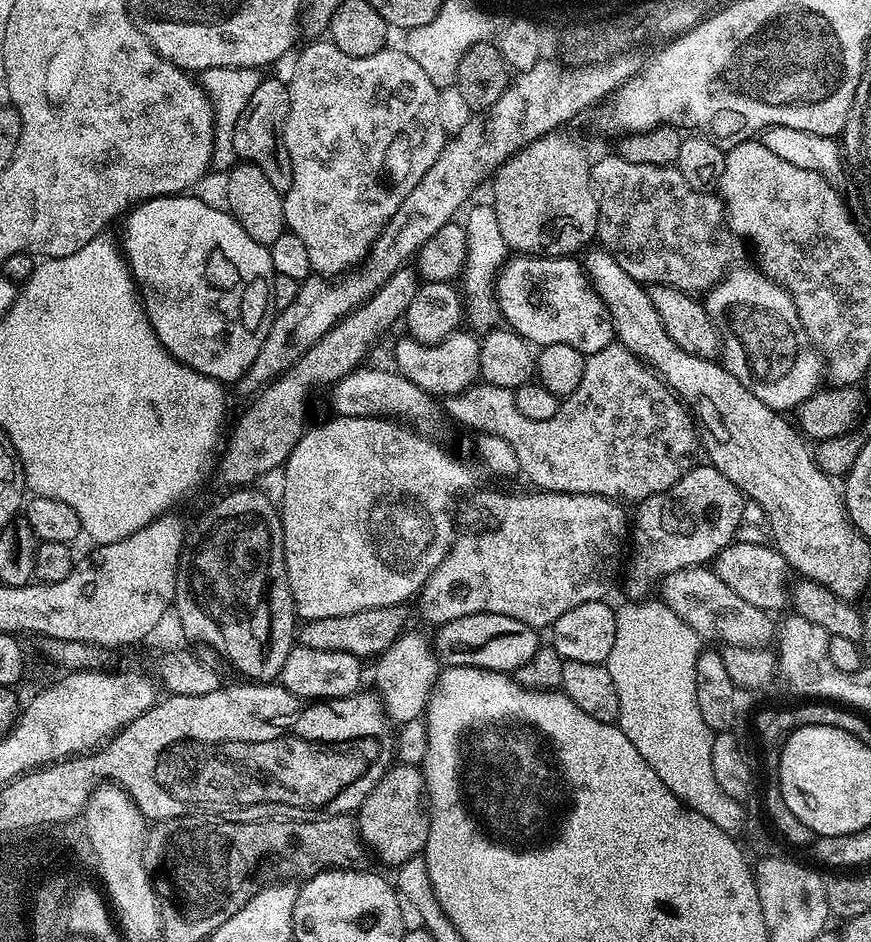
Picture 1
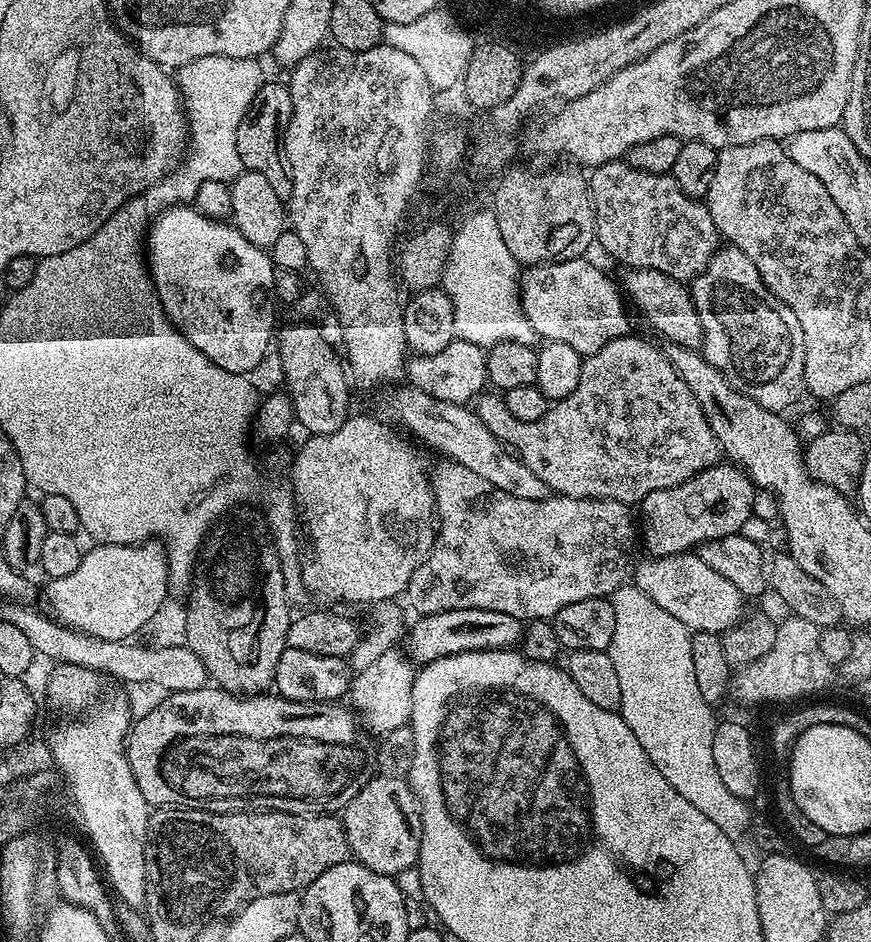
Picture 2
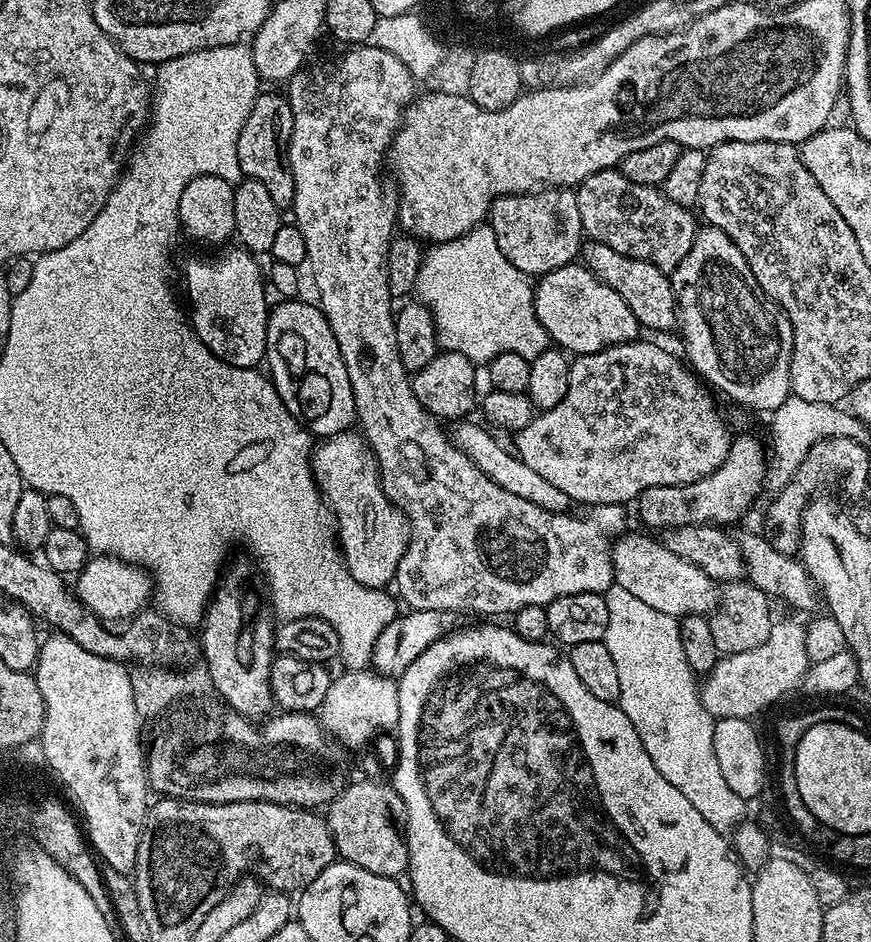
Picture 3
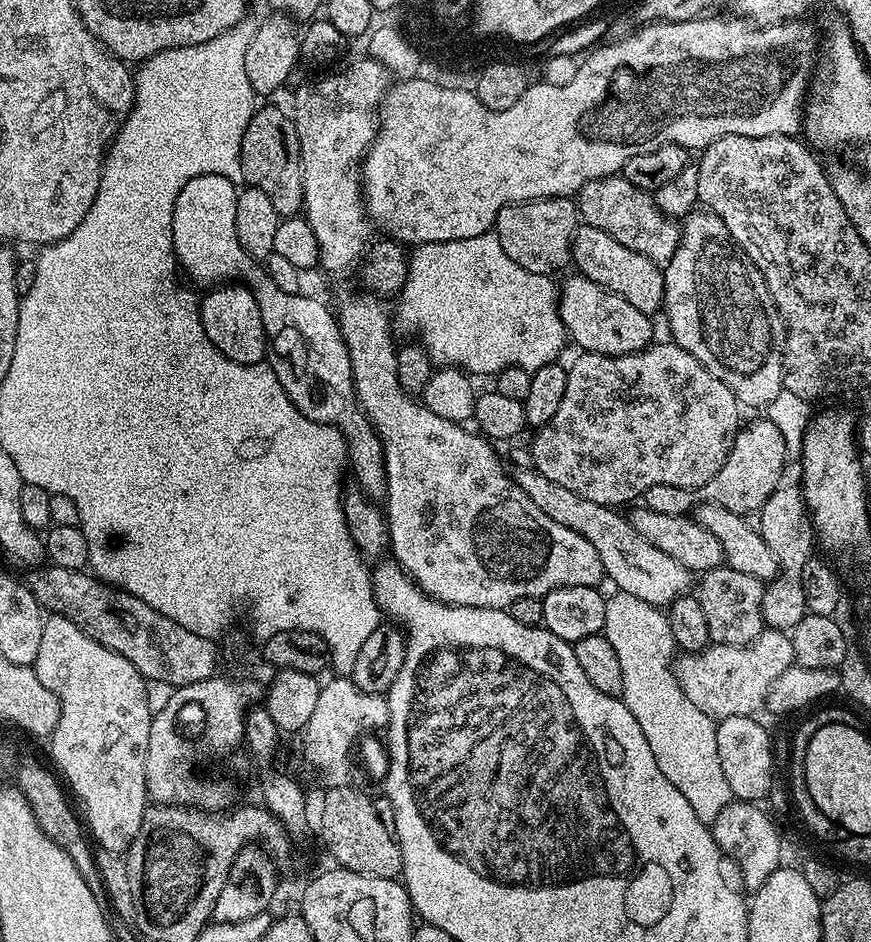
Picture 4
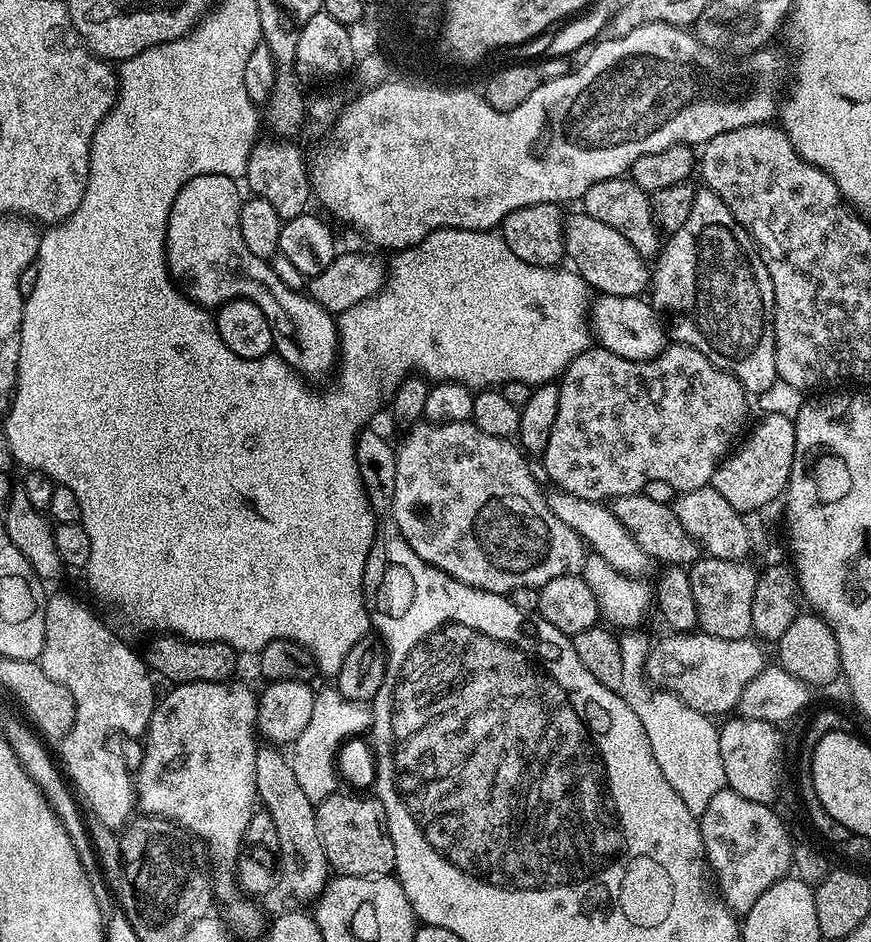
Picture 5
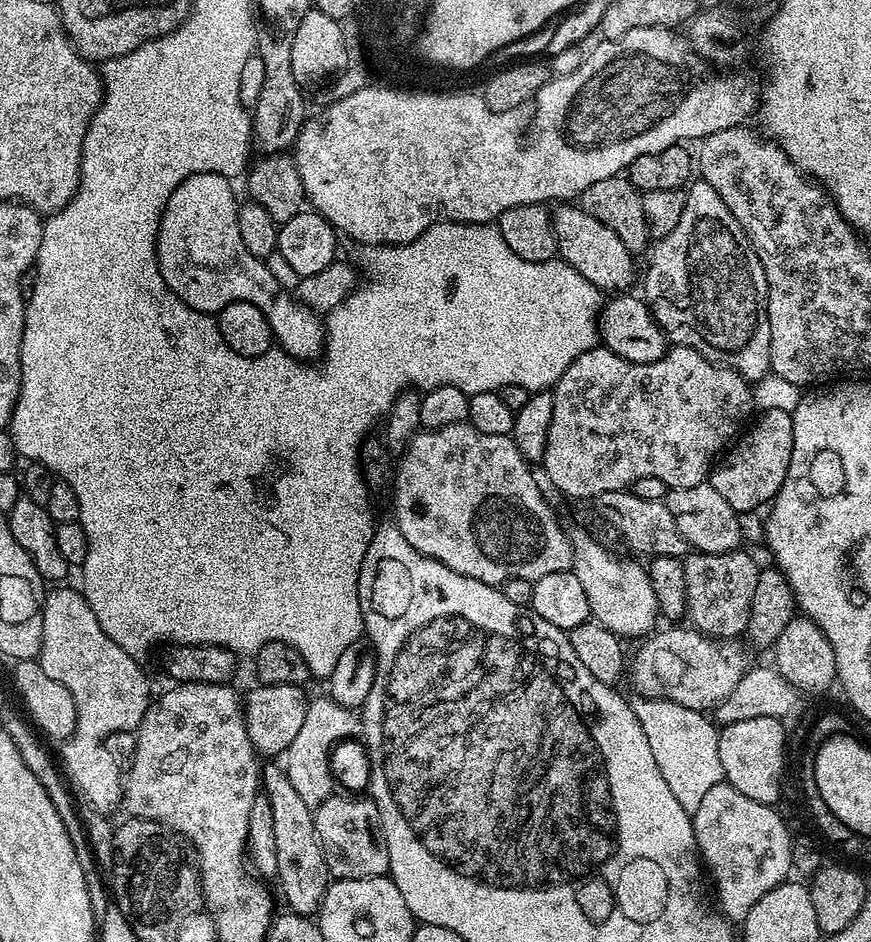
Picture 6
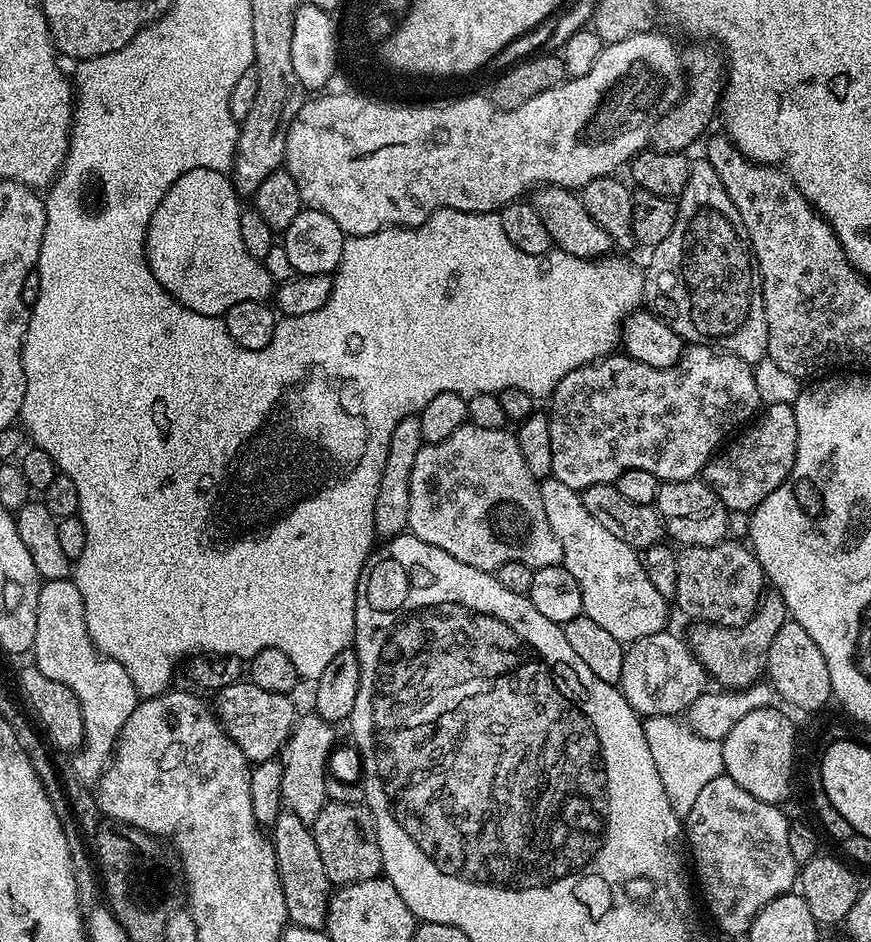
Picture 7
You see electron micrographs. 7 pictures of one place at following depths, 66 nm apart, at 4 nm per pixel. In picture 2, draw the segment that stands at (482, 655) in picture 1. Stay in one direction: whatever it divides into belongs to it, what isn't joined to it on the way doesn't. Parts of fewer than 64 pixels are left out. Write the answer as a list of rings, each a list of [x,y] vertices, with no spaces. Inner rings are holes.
[[[463,608],[462,610],[446,610],[438,614],[420,616],[417,624],[407,629],[406,655],[409,660],[423,666],[450,654],[477,652],[478,650],[515,649],[521,643],[525,625],[510,614],[502,614],[498,610],[478,610]]]

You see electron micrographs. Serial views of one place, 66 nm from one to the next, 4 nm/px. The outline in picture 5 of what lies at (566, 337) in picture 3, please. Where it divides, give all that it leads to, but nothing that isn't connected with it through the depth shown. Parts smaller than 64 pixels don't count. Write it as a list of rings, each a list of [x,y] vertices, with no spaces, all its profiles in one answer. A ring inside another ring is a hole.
[[[603,294],[595,298],[597,300],[593,304],[591,301],[590,304],[590,332],[600,348],[610,350],[627,360],[652,360],[659,352],[664,351],[666,328],[662,323],[661,313],[657,312],[647,299],[638,296],[606,296]]]

